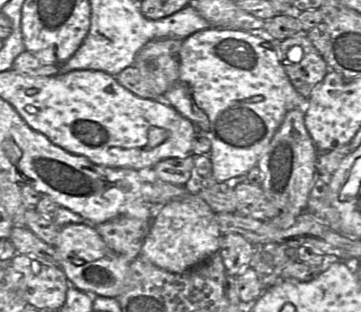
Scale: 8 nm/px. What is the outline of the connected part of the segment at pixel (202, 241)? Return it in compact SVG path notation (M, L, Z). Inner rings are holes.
M191 194L158 207L140 254L166 271L182 273L218 252L220 245L221 232L215 212L198 194Z

